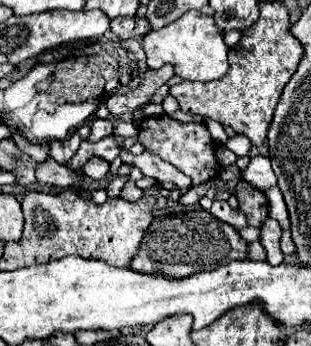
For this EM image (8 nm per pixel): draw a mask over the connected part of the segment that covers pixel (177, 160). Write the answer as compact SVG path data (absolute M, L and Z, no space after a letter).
M169 116L145 118L139 126L139 142L145 144L145 150L157 154L159 158L171 162L177 170L191 178L191 188L215 180L221 174L221 166L215 160L215 142L205 124L183 124Z

